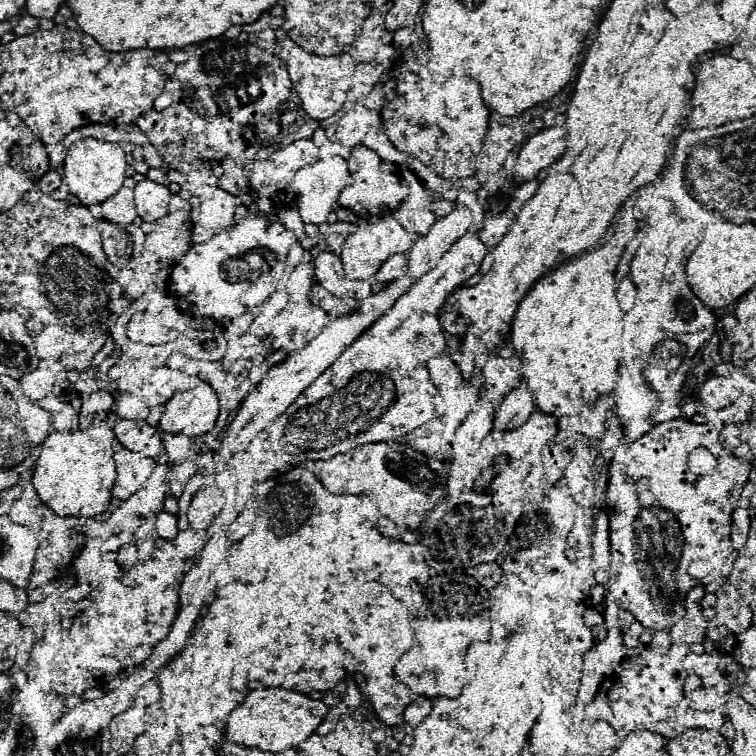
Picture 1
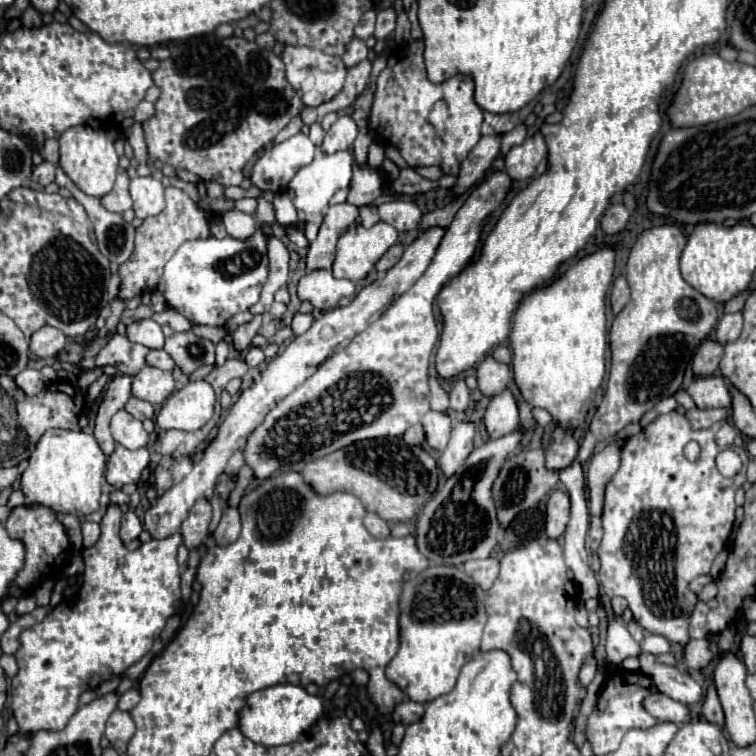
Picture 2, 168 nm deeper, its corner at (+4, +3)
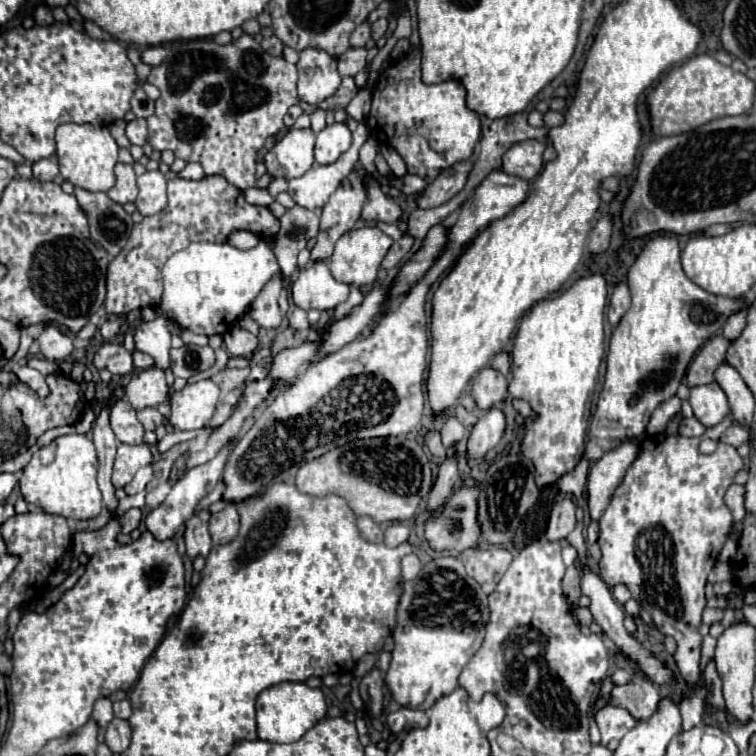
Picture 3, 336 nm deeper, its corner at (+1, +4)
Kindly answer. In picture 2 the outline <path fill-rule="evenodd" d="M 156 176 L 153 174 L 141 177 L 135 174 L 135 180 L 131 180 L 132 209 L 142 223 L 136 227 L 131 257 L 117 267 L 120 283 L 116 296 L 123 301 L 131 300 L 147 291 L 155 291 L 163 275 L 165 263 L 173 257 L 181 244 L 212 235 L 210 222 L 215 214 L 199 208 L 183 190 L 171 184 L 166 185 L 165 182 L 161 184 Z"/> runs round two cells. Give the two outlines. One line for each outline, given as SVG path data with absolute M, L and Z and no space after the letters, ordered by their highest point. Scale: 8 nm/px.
M135 174L135 180L131 180L131 198L133 198L133 210L135 216L141 221L144 218L156 216L166 206L164 195L165 182L161 184L153 174L141 177Z
M171 184L165 185L164 195L166 206L160 214L144 218L142 223L136 227L132 255L117 267L120 283L116 296L120 300L128 301L138 294L155 291L163 275L165 263L173 257L181 244L189 240L209 238L212 235L210 222L214 213L199 208L188 194Z

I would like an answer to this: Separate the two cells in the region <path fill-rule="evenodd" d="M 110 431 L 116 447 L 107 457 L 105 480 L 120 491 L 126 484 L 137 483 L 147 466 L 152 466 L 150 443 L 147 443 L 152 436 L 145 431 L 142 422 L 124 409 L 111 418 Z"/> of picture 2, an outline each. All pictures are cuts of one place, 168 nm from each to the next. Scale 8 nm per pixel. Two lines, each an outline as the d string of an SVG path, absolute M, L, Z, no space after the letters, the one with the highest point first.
M124 409L117 411L111 418L110 431L116 445L125 446L128 450L149 447L150 443L147 442L152 439L142 422Z
M116 445L114 452L107 457L105 480L116 491L126 484L137 483L147 466L152 466L150 450L149 447L128 450L125 446Z

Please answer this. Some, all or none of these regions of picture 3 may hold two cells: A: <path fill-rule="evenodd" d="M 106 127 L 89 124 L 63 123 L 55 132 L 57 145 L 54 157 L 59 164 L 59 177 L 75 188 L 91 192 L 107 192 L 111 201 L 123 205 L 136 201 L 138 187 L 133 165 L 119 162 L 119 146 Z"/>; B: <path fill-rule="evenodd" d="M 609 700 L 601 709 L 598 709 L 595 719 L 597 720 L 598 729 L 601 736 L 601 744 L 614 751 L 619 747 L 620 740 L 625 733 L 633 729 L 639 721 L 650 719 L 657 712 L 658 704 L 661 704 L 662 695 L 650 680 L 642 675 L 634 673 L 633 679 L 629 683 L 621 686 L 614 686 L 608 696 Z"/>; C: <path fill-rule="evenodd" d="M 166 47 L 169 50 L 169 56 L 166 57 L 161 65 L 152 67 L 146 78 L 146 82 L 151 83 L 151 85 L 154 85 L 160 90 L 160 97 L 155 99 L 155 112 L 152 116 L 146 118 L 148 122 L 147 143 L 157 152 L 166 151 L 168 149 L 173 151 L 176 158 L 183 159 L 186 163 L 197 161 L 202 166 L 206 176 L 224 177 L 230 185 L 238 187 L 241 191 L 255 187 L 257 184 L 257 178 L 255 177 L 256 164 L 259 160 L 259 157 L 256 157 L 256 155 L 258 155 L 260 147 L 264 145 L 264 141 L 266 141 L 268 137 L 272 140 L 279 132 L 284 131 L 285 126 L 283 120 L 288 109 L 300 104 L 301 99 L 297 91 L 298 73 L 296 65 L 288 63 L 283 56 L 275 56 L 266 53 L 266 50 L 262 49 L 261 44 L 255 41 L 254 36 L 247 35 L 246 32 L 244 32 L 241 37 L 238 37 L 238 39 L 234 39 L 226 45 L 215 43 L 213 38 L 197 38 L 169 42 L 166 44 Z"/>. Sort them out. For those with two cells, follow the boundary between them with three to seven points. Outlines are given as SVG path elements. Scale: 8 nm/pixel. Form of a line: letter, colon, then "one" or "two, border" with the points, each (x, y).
A: two, border (118, 161), (113, 168), (115, 183), (107, 192)
B: two, border (609, 699), (614, 705), (626, 708), (639, 720)
C: one

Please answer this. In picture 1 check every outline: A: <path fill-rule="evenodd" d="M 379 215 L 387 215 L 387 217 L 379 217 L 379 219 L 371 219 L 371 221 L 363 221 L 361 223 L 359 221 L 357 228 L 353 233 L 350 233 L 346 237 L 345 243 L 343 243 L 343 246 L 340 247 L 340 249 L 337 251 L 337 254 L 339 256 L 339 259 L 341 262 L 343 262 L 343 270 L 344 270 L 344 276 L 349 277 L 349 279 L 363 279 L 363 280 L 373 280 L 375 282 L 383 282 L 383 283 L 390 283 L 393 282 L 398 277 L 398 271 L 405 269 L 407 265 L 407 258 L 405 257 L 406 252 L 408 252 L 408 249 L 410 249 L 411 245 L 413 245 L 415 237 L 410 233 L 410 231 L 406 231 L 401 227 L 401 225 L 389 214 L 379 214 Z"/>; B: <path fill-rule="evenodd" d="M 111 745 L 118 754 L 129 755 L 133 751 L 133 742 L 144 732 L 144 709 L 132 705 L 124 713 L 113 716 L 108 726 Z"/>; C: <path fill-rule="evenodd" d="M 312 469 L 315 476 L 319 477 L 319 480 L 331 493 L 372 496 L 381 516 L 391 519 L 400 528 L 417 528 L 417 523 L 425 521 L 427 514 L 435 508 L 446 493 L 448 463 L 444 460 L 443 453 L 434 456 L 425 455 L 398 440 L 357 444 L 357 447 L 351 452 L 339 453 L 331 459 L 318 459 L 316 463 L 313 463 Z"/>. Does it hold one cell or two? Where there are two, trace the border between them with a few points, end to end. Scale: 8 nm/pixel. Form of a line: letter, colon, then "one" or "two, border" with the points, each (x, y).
A: two, border (404, 255), (402, 253), (393, 254), (374, 273), (373, 279)
B: one
C: one

